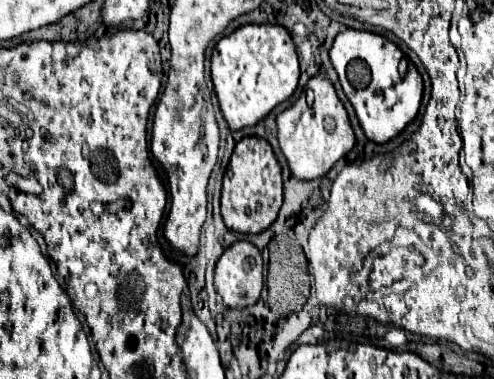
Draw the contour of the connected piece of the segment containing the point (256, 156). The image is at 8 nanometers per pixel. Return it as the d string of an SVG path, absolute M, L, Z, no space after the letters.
M260 136L242 138L230 158L222 188L222 218L224 224L240 234L260 234L278 216L282 206L282 176L280 164L272 146Z

